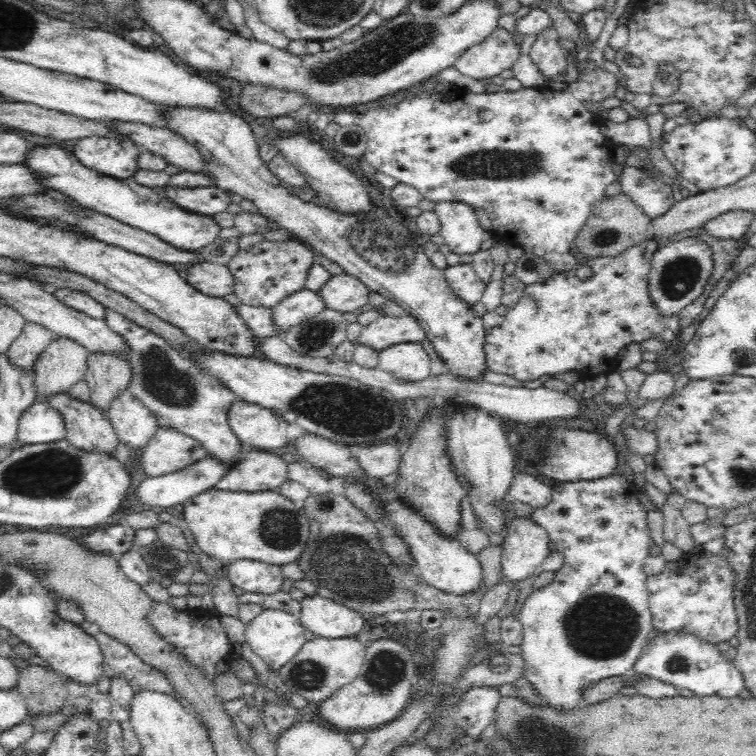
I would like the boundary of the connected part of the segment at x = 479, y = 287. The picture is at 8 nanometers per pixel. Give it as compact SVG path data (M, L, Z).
M455 264L443 270L448 286L464 303L476 304L481 300L485 285L477 278L477 273L471 264Z

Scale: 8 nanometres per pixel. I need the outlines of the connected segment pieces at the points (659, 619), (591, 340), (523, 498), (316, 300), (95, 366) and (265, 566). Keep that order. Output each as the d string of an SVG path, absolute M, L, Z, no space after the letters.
M702 550L667 562L660 574L647 576L652 629L657 634L688 633L712 644L729 640L738 630L734 585L735 574L725 555L714 556Z
M646 239L631 246L618 256L586 257L582 265L592 269L592 278L580 280L574 271L557 273L542 282L525 286L520 300L504 315L503 322L485 330L484 350L487 370L508 374L523 383L536 380L544 374L578 371L582 380L592 380L599 374L608 376L616 369L620 354L631 342L658 338L669 346L680 335L682 328L678 316L662 316L650 298L648 290L651 258L659 247L656 241Z
M525 473L516 474L507 496L510 500L528 504L533 509L538 509L550 504L553 498L553 488L540 482L536 476Z
M304 288L283 298L271 309L275 328L285 333L292 326L302 324L307 318L324 310L325 302L320 294Z
M89 354L85 381L90 389L89 403L106 414L110 402L129 388L130 361L117 354Z
M240 559L227 565L229 581L245 592L274 594L285 577L280 566L262 561Z

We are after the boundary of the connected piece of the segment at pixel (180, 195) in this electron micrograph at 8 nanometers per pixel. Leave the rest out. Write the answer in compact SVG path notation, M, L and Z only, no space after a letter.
M215 184L196 188L168 188L165 186L160 187L159 190L176 206L208 216L226 211L228 205L232 203L231 193Z

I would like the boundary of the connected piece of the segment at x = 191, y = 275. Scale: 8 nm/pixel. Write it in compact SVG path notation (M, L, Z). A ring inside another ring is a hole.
M193 263L184 274L186 282L201 293L222 298L233 292L235 280L226 264Z

